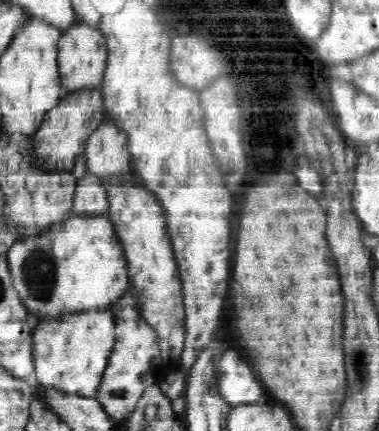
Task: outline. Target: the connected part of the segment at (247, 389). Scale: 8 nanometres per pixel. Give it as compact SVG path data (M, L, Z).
M227 351L223 363L219 365L219 373L222 371L223 376L218 379L218 390L231 406L257 403L263 397L263 385L239 355L231 355L231 351Z

